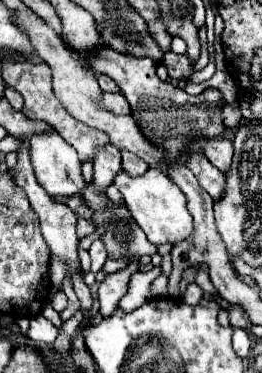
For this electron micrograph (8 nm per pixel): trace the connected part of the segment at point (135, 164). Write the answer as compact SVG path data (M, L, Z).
M123 151L123 169L125 169L129 175L143 175L143 173L149 169L149 165L147 165L141 157L137 157L135 153Z

